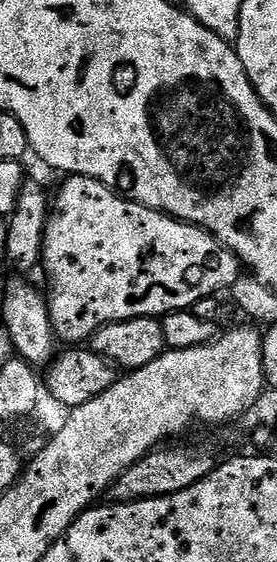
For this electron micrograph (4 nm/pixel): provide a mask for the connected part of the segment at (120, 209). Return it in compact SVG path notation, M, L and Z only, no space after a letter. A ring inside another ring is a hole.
M72 175L66 176L64 178L65 181L61 185L61 190L58 191L57 197L55 193L55 200L51 205L51 212L49 215L49 222L47 223L47 227L45 228L45 238L43 239L43 249L41 251L41 265L43 266L43 270L45 269L45 273L49 276L49 293L47 289L47 302L49 304L49 315L51 317L51 323L53 324L53 331L57 335L58 342L61 343L85 343L88 342L95 334L97 334L101 328L105 325L110 325L111 323L119 323L120 321L126 321L127 319L139 319L140 317L155 317L162 318L167 313L178 313L181 309L192 310L193 304L199 299L203 299L204 297L216 297L218 295L224 294L228 291L233 284L235 283L235 279L239 276L242 276L243 266L240 261L238 261L236 255L225 245L220 245L213 238L210 233L206 231L206 229L201 229L198 225L189 225L185 221L177 221L173 217L169 217L166 213L160 213L159 211L155 211L151 207L143 207L139 203L135 203L134 201L127 201L124 197L120 197L117 193L113 192L112 189L108 189L106 185L100 185L95 179L91 179L90 177L74 177Z

